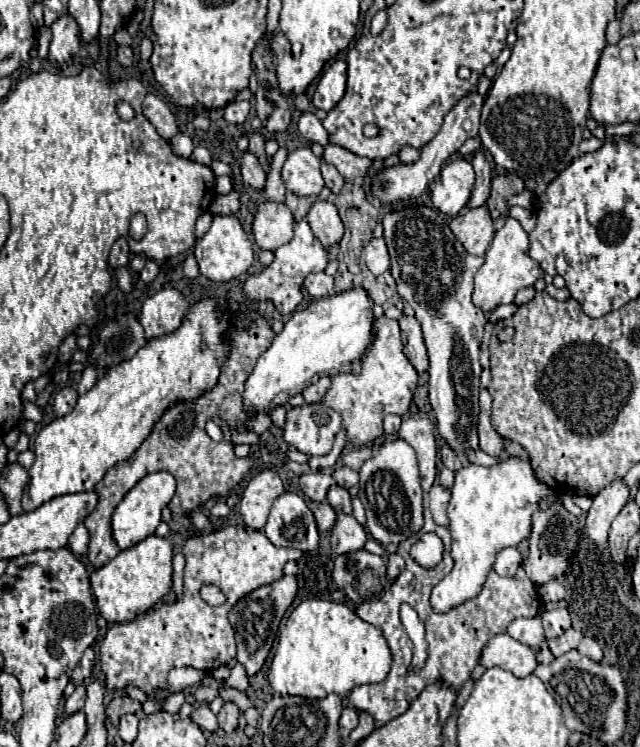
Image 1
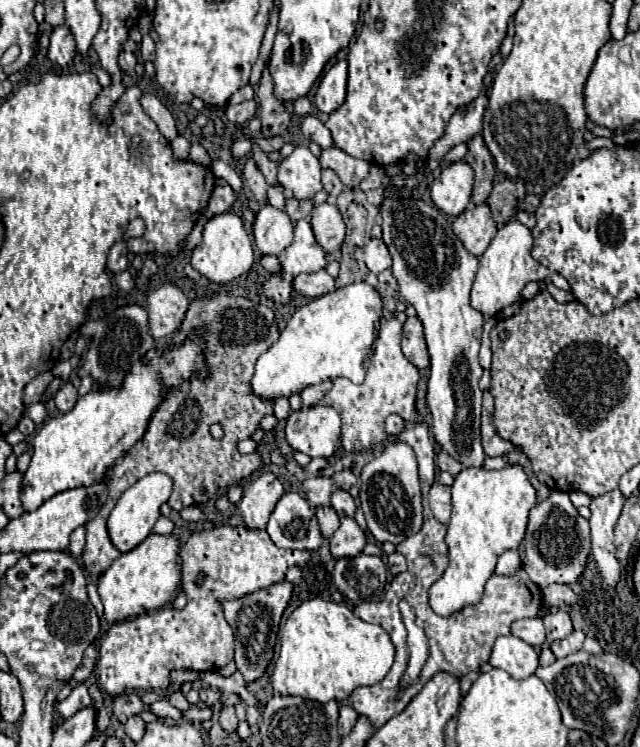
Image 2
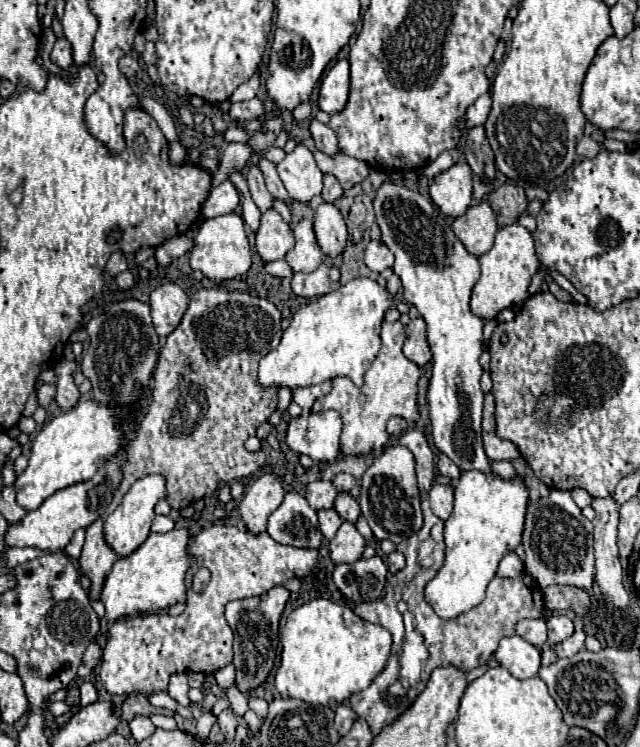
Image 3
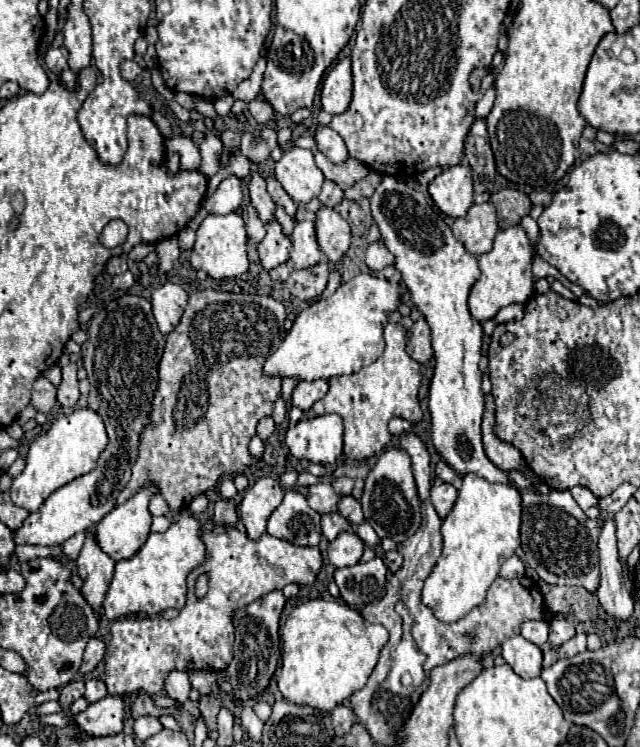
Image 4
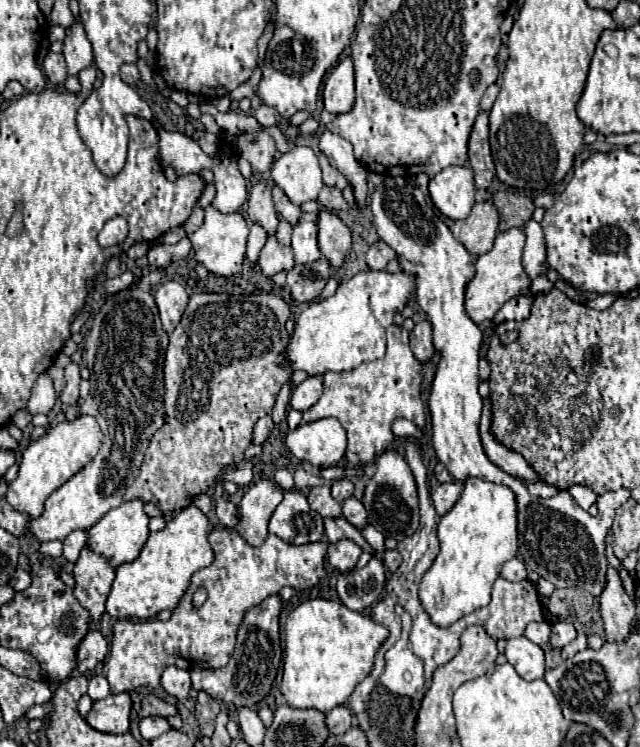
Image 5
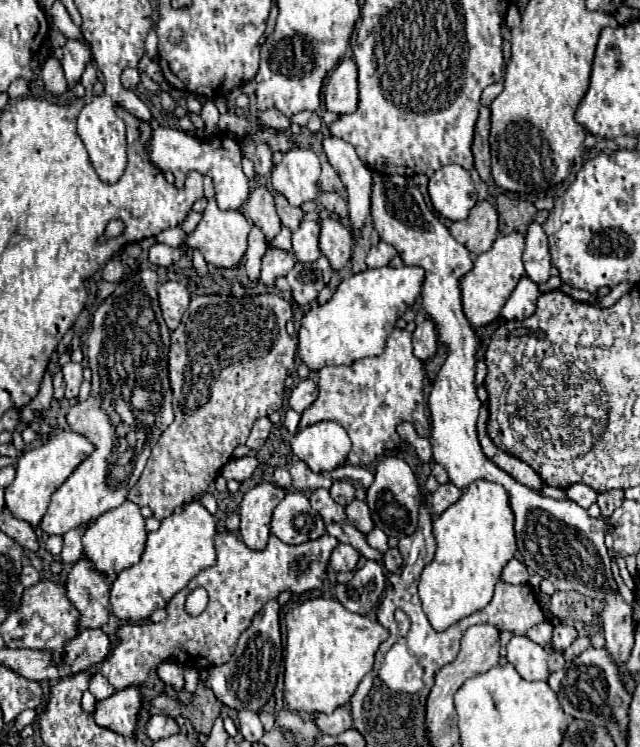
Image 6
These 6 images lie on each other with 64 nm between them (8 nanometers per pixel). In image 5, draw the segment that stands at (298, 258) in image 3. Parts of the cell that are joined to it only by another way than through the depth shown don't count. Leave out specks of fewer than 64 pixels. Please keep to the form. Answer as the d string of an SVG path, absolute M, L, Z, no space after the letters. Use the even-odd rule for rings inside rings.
M298 222L292 232L292 250L294 250L294 262L296 264L308 264L316 262L322 252L318 248L318 226L314 222Z

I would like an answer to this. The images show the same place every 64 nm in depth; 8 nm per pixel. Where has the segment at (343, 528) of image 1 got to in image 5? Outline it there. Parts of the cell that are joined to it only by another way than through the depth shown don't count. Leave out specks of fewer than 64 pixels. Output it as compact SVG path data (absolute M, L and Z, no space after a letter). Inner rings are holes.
M340 540L328 548L328 564L340 572L348 572L356 566L362 550L352 540Z

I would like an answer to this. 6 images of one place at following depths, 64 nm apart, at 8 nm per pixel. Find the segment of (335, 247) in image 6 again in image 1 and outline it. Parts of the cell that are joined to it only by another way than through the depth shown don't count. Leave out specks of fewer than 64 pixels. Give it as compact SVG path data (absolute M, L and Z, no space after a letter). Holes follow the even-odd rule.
M316 200L314 206L310 208L306 220L308 220L314 236L322 242L324 248L332 248L334 244L340 242L340 238L344 234L344 224L332 202Z

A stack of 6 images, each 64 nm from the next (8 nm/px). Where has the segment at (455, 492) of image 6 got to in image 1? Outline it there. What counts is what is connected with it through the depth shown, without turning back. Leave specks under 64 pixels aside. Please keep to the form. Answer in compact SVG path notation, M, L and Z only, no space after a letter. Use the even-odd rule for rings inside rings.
M434 484L430 490L430 506L428 508L432 512L434 522L440 526L448 526L448 514L446 514L448 502L450 502L450 490L440 484Z

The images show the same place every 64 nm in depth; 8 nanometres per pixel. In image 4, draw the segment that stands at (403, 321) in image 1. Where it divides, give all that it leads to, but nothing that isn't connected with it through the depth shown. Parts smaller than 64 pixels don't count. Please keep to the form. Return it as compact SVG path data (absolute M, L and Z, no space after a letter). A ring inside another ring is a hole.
M420 318L418 322L414 322L413 326L408 330L408 344L406 348L408 354L416 360L416 362L428 362L432 358L432 344L430 344L430 328L424 318Z

